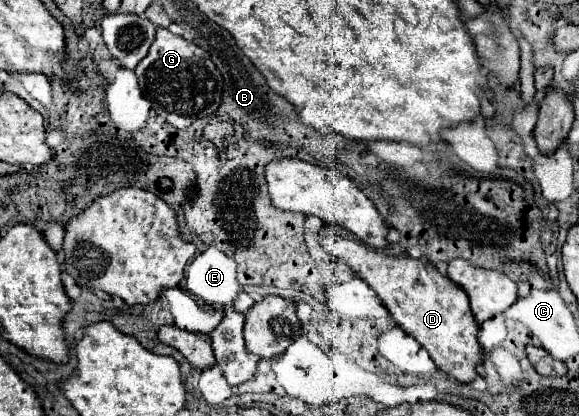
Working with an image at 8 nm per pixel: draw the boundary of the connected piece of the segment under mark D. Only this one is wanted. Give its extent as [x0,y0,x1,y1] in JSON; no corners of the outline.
[322,236,482,382]

